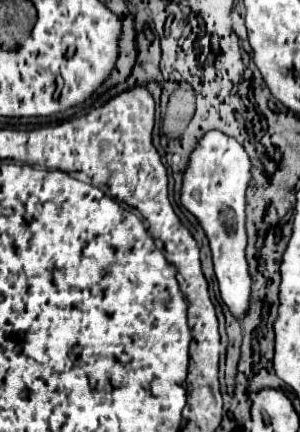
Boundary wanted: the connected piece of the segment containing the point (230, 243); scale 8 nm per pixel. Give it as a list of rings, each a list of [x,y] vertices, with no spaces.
[[[209,130],[201,136],[195,150],[191,152],[181,184],[181,204],[199,220],[205,236],[209,238],[221,298],[239,320],[249,310],[251,300],[251,276],[245,260],[245,190],[249,180],[251,160],[243,146],[219,130]]]

